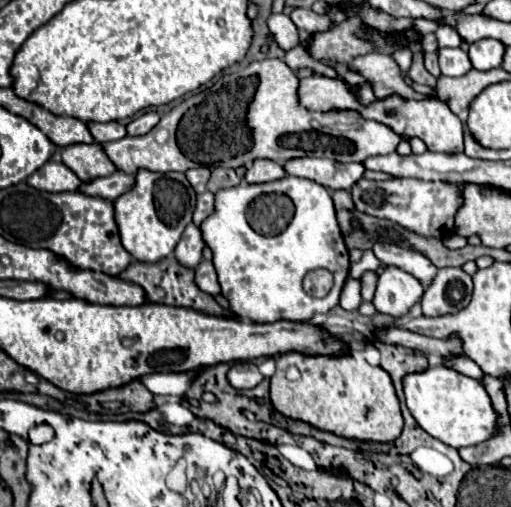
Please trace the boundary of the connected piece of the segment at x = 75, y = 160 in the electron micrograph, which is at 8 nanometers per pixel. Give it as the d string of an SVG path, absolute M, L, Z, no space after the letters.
M98 143L70 145L68 149L62 149L62 161L78 175L82 183L112 175L116 171L112 161L104 157L104 151L100 149Z

